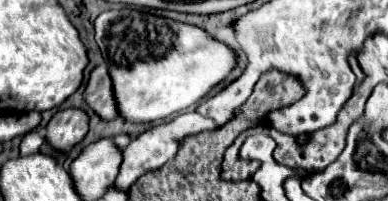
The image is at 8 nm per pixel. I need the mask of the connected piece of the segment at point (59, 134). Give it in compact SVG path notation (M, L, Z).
M79 109L57 111L45 127L45 141L61 153L71 151L83 141L89 129L89 117Z

